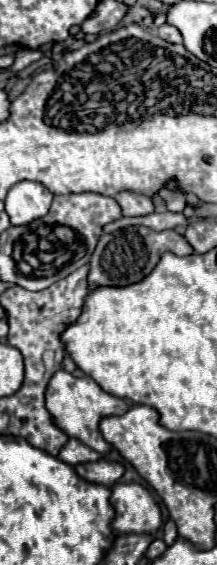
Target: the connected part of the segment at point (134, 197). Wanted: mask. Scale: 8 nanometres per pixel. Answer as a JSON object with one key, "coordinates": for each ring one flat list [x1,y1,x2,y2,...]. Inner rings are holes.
{"coordinates":[[124,190,118,192,114,196,114,200,118,202,118,206,122,208,124,216,140,216,140,214,150,214,154,210,152,200,144,194,136,194,132,190]]}

